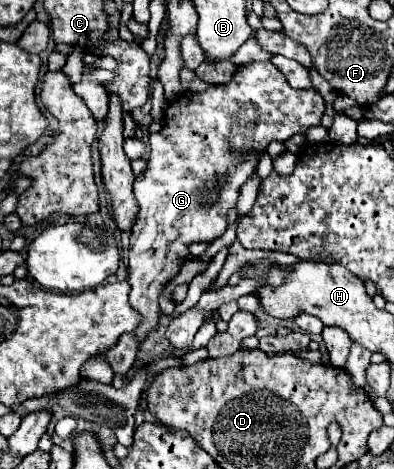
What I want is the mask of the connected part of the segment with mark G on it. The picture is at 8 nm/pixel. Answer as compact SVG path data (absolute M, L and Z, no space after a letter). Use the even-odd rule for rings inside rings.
M254 62L254 64L238 66L236 72L234 72L234 76L232 76L232 80L226 82L224 86L210 86L210 88L206 88L204 92L196 92L196 94L194 94L194 92L184 92L180 98L176 98L176 100L172 100L172 102L168 104L166 114L164 114L164 118L166 118L164 130L158 132L158 134L154 134L154 136L150 136L148 168L146 168L146 172L134 182L134 196L136 196L136 200L138 200L140 212L138 212L138 216L136 216L136 222L134 222L134 226L132 226L132 234L130 234L128 282L130 282L130 286L132 286L132 290L130 290L130 304L132 304L134 310L138 310L138 312L142 314L144 320L140 322L140 326L138 326L134 332L124 334L124 336L120 338L120 342L118 342L114 348L110 348L110 350L104 352L104 356L108 358L108 362L110 362L110 366L112 366L112 370L114 370L116 374L122 374L122 376L124 376L124 374L132 368L132 364L134 364L134 360L136 360L136 352L138 352L140 342L158 326L158 318L160 318L160 316L158 316L158 312L160 312L160 308L158 308L158 298L160 298L162 288L166 286L166 282L168 282L170 278L174 278L176 272L180 270L182 258L188 256L188 244L192 244L192 242L206 242L206 244L210 244L212 240L216 240L218 236L224 234L224 230L226 230L226 226L228 226L228 208L232 208L232 206L236 204L240 186L246 182L246 178L250 176L250 172L256 168L258 158L260 158L260 154L266 150L266 146L268 146L272 140L284 142L284 140L288 140L288 138L294 136L294 134L306 134L306 130L308 130L310 126L320 124L320 118L322 118L322 114L324 114L324 106L326 106L326 104L324 104L322 96L318 94L318 90L296 90L296 88L292 88L292 86L286 82L286 78L282 78L282 74L278 72L278 68L276 68L274 64L264 64L264 62Z

